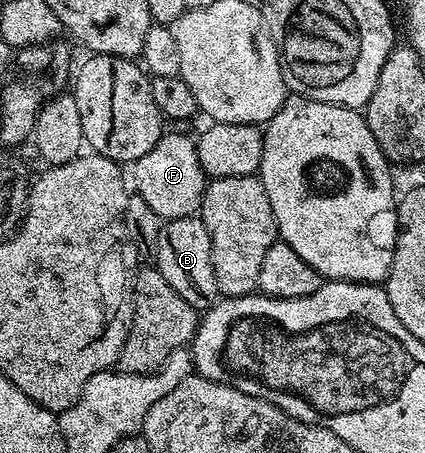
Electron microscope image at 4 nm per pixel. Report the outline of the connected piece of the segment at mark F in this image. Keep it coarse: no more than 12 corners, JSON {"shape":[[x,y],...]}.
{"shape":[[191,134],[161,135],[130,179],[161,221],[195,216],[206,176]]}

